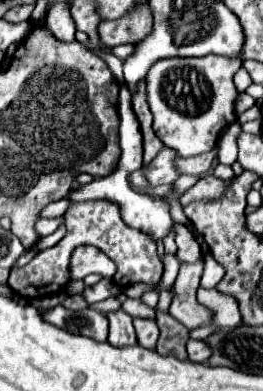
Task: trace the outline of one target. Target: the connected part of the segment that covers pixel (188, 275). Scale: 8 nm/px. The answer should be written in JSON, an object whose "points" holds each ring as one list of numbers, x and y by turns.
{"points":[[203,259,195,265,181,265,181,271,173,285,173,301,169,313,177,321,181,321,187,329,201,327,211,319,211,311,199,305,195,299,201,275,203,275]]}

